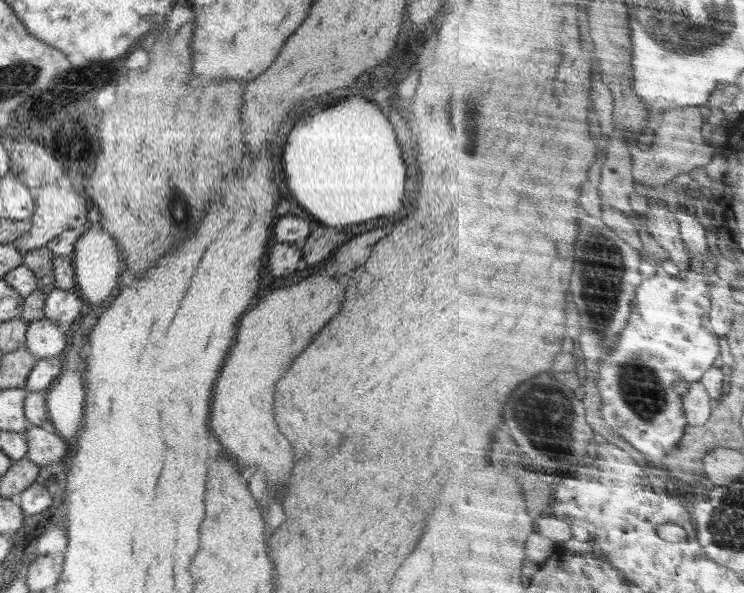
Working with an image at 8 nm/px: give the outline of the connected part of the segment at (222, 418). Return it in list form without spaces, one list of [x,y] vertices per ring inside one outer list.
[[[322,274],[274,290],[270,296],[262,298],[254,310],[242,314],[235,334],[236,342],[229,347],[228,358],[225,357],[215,380],[209,430],[214,432],[222,451],[232,454],[240,464],[260,464],[268,476],[268,488],[280,486],[282,480],[290,476],[294,464],[292,444],[280,434],[274,422],[274,384],[290,368],[294,358],[312,342],[318,330],[340,310],[342,300],[344,292],[340,284]]]

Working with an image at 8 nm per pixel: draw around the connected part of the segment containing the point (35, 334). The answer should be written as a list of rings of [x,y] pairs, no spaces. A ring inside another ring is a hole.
[[[46,317],[32,321],[25,334],[25,348],[37,359],[62,356],[68,342],[70,335]]]

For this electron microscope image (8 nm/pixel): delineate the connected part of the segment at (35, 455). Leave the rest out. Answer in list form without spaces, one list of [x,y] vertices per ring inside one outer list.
[[[32,425],[23,436],[27,443],[26,459],[32,460],[32,463],[38,466],[61,464],[68,444],[58,434]]]

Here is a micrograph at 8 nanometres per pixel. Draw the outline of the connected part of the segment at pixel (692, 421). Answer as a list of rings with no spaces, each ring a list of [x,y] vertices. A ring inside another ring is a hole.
[[[702,381],[691,383],[683,399],[690,426],[702,426],[711,419],[714,402],[711,392]]]

